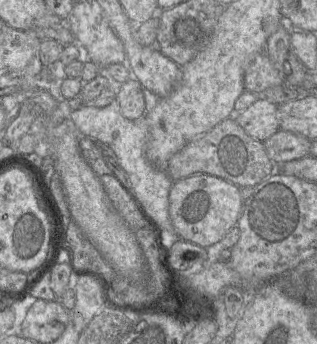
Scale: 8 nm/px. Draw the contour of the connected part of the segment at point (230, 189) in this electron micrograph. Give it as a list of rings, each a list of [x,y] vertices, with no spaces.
[[[207,174],[175,181],[169,193],[169,214],[175,236],[204,248],[220,242],[236,226],[242,207],[240,187]]]

